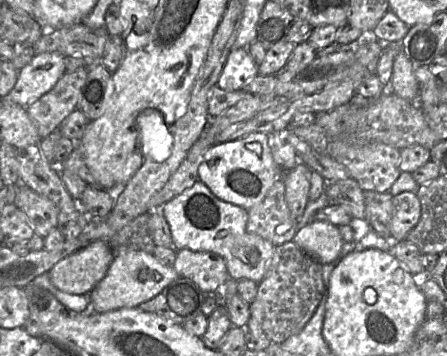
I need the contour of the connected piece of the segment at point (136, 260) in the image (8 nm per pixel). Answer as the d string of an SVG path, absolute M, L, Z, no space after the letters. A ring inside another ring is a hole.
M119 250L106 276L89 294L91 312L105 313L122 308L137 308L159 294L166 286L179 277L172 266L167 266L152 254L141 250Z

